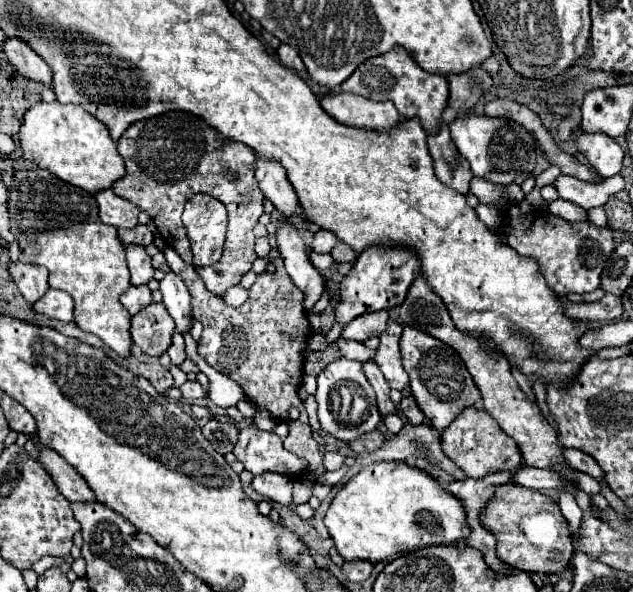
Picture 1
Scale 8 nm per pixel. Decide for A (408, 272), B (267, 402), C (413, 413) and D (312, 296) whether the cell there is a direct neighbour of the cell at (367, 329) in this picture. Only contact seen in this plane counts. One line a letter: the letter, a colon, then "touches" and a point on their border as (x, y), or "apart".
A: touches (363, 314)
B: apart
C: apart
D: apart

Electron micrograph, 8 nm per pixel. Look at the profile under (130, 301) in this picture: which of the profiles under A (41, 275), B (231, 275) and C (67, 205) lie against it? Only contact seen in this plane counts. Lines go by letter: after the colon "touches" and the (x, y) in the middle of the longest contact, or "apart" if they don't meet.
A: apart
B: apart
C: touches (121, 304)

